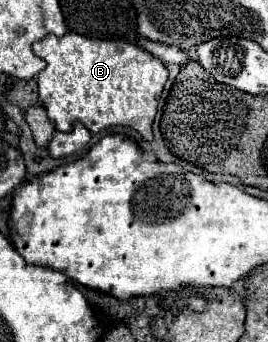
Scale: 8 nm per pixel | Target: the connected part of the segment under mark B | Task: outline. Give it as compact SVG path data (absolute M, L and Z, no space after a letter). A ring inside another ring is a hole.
M69 32L65 36L47 34L33 44L33 52L47 62L47 68L37 76L39 98L57 130L67 132L71 130L73 122L83 122L93 134L107 126L129 126L137 130L147 142L153 140L151 124L157 112L161 90L167 82L167 68L151 52L127 40L95 40L75 32Z

